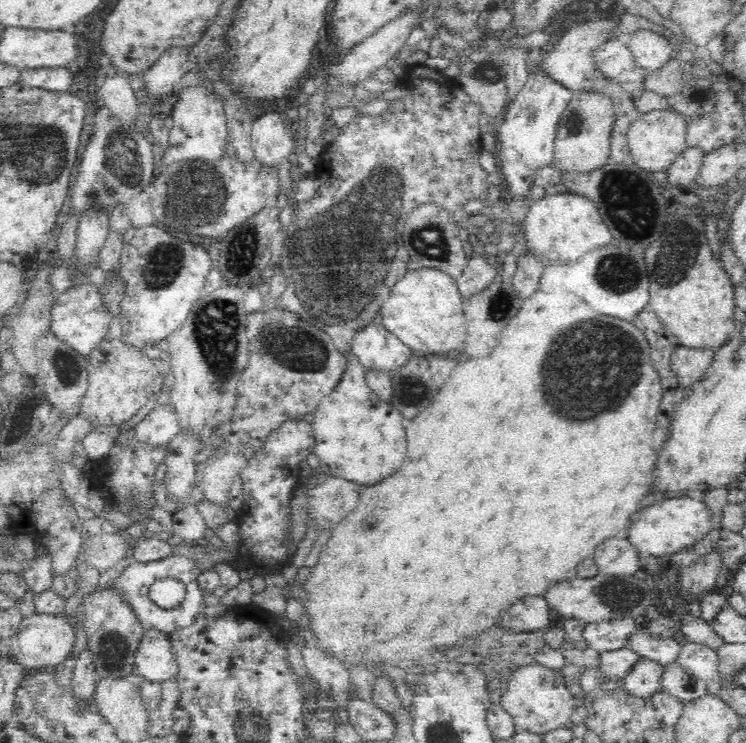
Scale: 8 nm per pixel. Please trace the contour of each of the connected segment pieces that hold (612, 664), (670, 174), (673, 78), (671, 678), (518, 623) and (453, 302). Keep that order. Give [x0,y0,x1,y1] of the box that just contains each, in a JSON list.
[[588,648,643,685],[666,147,705,189],[639,55,683,98],[661,661,714,704],[498,596,558,631],[379,265,466,357]]

